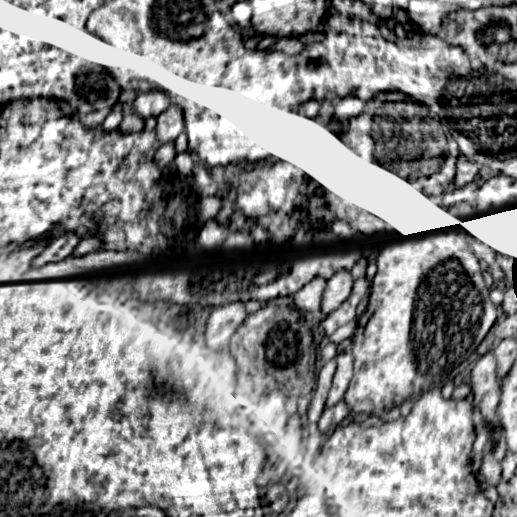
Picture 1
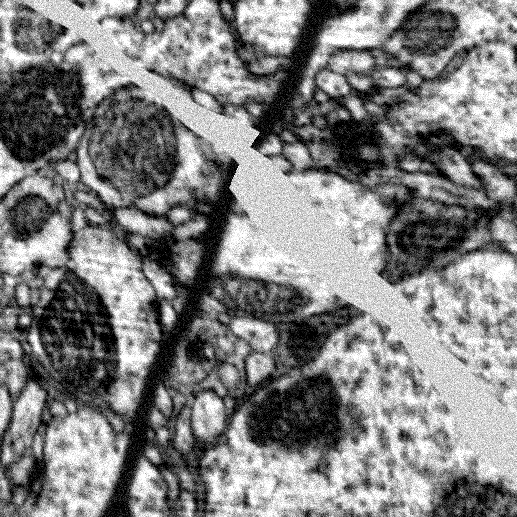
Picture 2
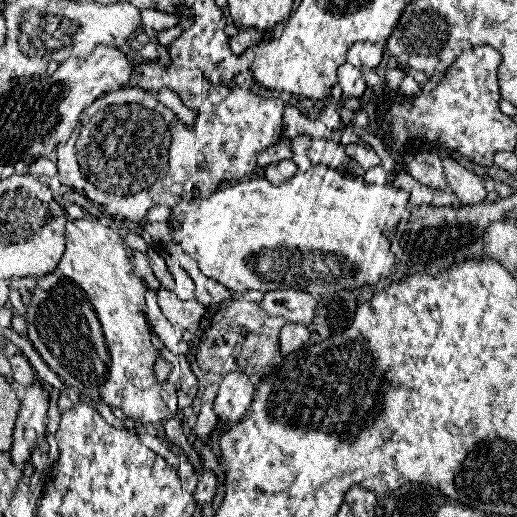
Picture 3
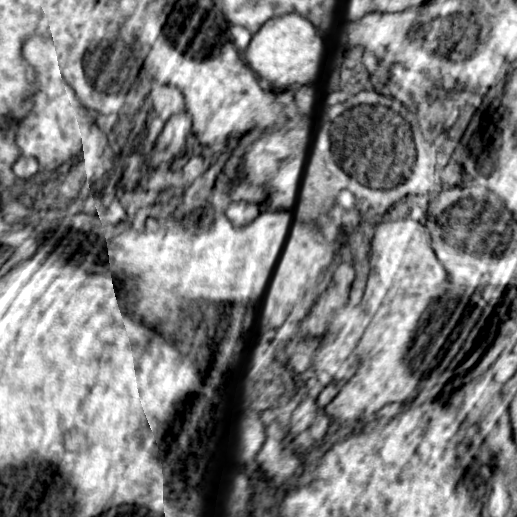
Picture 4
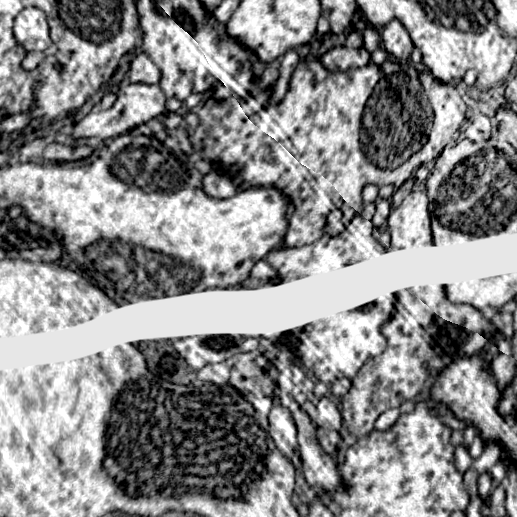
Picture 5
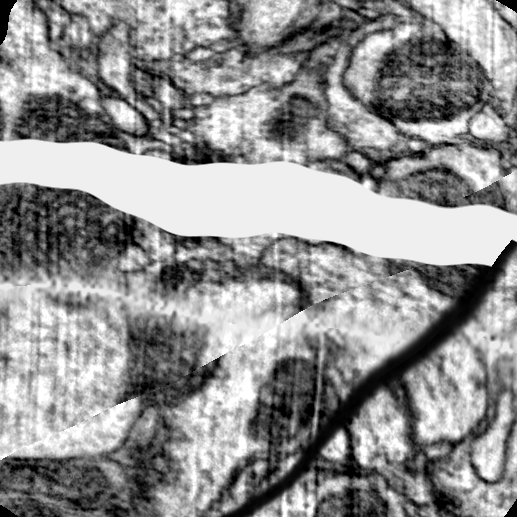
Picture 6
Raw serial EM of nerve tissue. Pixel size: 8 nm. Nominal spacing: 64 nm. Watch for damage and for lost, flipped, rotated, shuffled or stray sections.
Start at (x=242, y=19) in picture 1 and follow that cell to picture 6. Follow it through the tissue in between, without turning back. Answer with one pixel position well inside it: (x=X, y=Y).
(x=440, y=449)

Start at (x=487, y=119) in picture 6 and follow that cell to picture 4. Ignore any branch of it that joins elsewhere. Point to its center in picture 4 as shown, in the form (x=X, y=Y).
(x=451, y=175)

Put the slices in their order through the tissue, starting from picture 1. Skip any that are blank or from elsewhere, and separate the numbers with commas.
1, 2, 3, 4, 5, 6

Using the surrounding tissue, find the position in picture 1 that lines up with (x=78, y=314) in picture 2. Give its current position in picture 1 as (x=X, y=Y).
(x=448, y=294)

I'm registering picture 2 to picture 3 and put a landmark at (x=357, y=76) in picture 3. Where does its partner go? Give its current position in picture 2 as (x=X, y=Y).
(x=342, y=84)

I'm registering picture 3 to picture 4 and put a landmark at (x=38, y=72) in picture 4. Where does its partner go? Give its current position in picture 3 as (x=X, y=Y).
(x=485, y=74)

